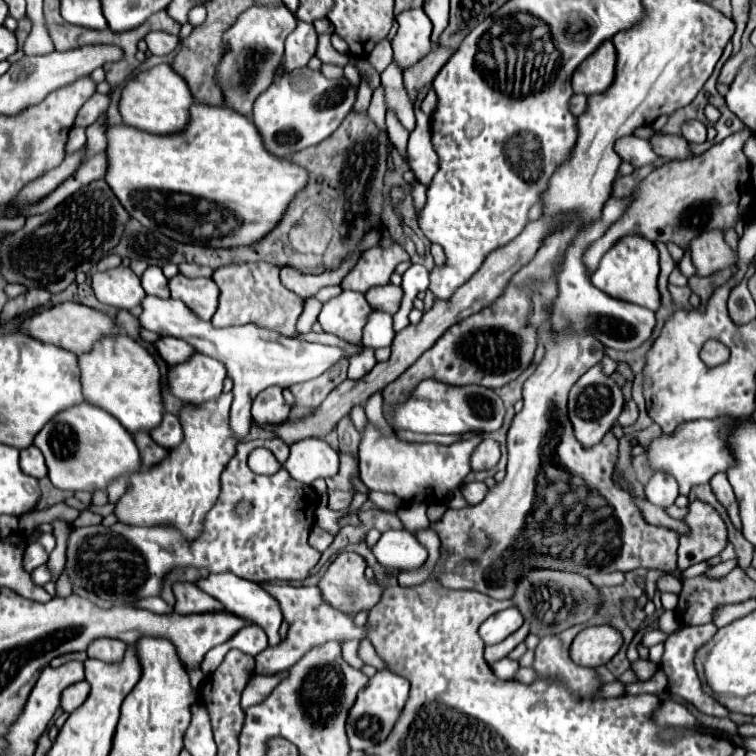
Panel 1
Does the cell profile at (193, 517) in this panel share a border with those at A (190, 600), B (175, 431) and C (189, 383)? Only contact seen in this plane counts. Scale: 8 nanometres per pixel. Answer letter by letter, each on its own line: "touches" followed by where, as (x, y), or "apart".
A: apart
B: touches (183, 434)
C: touches (207, 401)

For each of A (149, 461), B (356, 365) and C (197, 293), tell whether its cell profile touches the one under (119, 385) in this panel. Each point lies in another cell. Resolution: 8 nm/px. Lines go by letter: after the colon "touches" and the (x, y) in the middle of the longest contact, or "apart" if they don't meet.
A: touches (140, 432)
B: apart
C: apart

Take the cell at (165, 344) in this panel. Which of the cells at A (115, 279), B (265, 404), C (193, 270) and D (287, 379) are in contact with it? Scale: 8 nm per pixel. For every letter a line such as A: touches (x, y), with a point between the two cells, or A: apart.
A: apart
B: apart
C: apart
D: touches (184, 339)

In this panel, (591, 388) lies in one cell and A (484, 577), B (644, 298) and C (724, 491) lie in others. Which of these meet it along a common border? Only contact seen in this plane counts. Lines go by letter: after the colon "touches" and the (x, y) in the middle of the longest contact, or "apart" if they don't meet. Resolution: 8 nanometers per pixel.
A: touches (572, 422)
B: apart
C: apart

